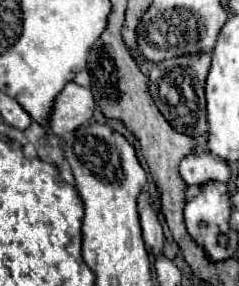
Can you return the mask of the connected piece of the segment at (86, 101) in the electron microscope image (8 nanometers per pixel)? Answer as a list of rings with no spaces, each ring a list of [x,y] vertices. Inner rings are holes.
[[[67,82],[53,102],[53,110],[47,120],[47,126],[57,136],[65,132],[73,132],[75,128],[91,120],[93,108],[95,108],[95,100],[91,90],[75,82]]]

